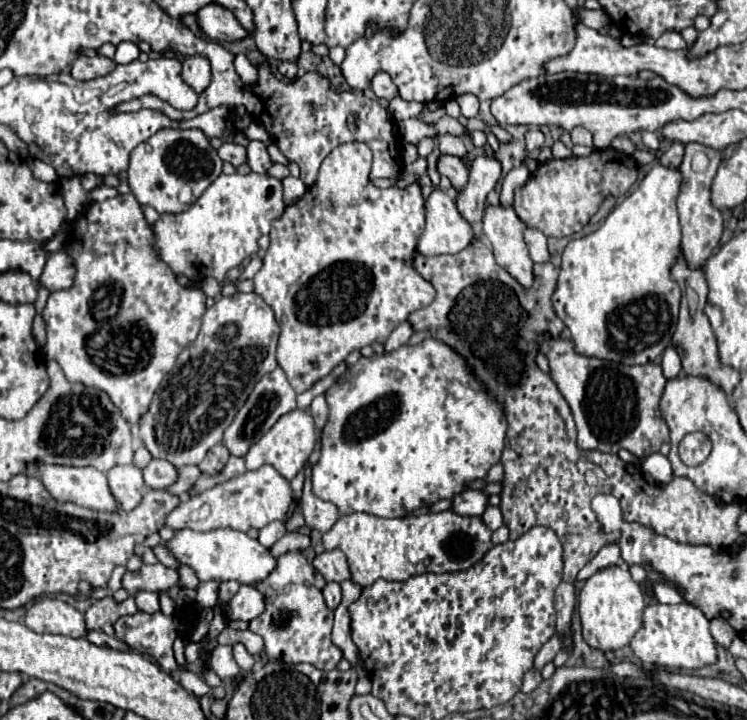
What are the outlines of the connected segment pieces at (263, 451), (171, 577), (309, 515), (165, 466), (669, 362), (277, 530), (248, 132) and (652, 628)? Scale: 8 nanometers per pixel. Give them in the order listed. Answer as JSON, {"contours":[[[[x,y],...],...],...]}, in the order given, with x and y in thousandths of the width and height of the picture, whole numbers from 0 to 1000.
{"contours":[[[[394,568],[388,574],[383,574],[383,579],[378,579],[378,585],[372,585],[372,590],[367,590],[343,618],[335,621],[329,638],[329,651],[340,654],[348,651],[351,646],[364,646],[367,651],[372,651],[372,657],[391,668],[396,663],[396,657],[410,646],[418,624],[420,624],[420,613],[423,613],[423,593],[420,593],[420,582],[412,571],[404,568]]],[[[217,782],[209,785],[190,785],[187,793],[169,793],[163,804],[163,815],[171,826],[182,826],[185,821],[225,821],[230,813],[238,810],[238,796],[233,790],[220,788]]],[[[415,668],[407,671],[407,685],[404,685],[404,713],[407,713],[407,721],[410,721],[410,729],[415,735],[426,735],[428,740],[436,740],[450,724],[452,724],[452,707],[439,699],[439,696],[431,696],[428,690],[423,690],[418,685],[418,676],[415,676]]],[[[203,638],[190,657],[195,674],[203,679],[222,679],[238,665],[238,651],[228,646],[222,638]]],[[[902,482],[892,485],[892,490],[886,493],[886,513],[889,513],[889,524],[892,526],[905,526],[910,521],[910,496],[902,488]]],[[[380,721],[380,724],[364,724],[361,729],[356,729],[356,732],[348,738],[345,751],[348,751],[353,760],[364,760],[380,740],[383,740],[383,721]]],[[[337,168],[329,179],[327,179],[327,188],[335,193],[335,196],[351,196],[351,199],[361,199],[361,190],[356,185],[356,179],[345,171],[345,168]]],[[[876,838],[862,846],[859,874],[846,885],[843,901],[867,926],[934,929],[959,918],[959,893],[948,874],[950,863],[924,838],[886,840]]]]}

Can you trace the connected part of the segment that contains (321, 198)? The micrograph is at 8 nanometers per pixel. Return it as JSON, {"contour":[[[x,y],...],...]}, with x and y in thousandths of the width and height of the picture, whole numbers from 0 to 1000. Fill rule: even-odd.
{"contour":[[[471,196],[471,199],[452,201],[434,221],[434,226],[428,232],[426,251],[418,260],[412,260],[412,265],[394,285],[386,285],[380,290],[378,301],[364,310],[361,343],[356,349],[356,357],[351,360],[353,368],[340,385],[340,407],[345,407],[367,429],[367,438],[369,438],[375,454],[378,454],[378,463],[375,463],[375,471],[372,471],[372,507],[380,513],[380,518],[383,518],[383,524],[386,524],[386,529],[388,529],[388,535],[394,538],[396,546],[410,543],[412,538],[418,538],[420,529],[426,529],[428,524],[436,524],[455,501],[461,501],[466,496],[469,488],[498,479],[501,474],[514,476],[517,468],[538,446],[544,446],[552,432],[576,424],[578,415],[581,415],[581,407],[584,407],[581,399],[570,388],[565,388],[557,379],[557,374],[552,371],[557,338],[560,338],[560,329],[565,326],[565,318],[568,318],[568,276],[565,276],[565,268],[562,268],[562,257],[549,257],[549,263],[506,263],[493,249],[495,229],[498,229],[498,213],[495,213],[495,204],[490,199]]]}

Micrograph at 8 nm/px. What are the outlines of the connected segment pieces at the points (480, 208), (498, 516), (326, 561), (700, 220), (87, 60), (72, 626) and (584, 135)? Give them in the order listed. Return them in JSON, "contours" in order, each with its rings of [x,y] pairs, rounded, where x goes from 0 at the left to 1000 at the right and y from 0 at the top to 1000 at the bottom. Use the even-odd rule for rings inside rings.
{"contours":[[[[645,213],[632,224],[627,257],[621,265],[613,268],[610,276],[610,288],[624,307],[629,310],[645,307],[651,296],[651,271],[664,260],[669,246],[672,246],[672,229],[661,215]]],[[[656,701],[656,704],[648,710],[648,715],[645,715],[645,724],[651,726],[651,732],[653,732],[653,735],[664,738],[664,735],[672,729],[672,713],[669,713],[669,707]]],[[[455,763],[447,765],[434,765],[431,771],[423,771],[423,776],[418,779],[420,790],[431,796],[431,801],[436,807],[466,807],[469,804],[469,785],[463,771]]],[[[934,199],[918,201],[918,215],[910,229],[910,238],[916,243],[916,257],[913,257],[913,265],[908,274],[908,299],[910,299],[910,310],[913,310],[913,354],[924,374],[940,374],[942,365],[948,363],[948,357],[953,354],[953,349],[961,343],[964,329],[967,329],[967,313],[969,313],[967,296],[964,296],[964,290],[959,290],[950,282],[950,257],[953,257],[953,249],[959,243],[964,224],[967,224],[967,213],[959,207],[950,207],[950,204],[934,201]],[[934,210],[942,210],[950,221],[948,235],[940,240],[926,238],[926,232],[924,232],[924,224],[926,224],[929,213],[934,213]]],[[[139,76],[104,79],[96,88],[94,104],[99,110],[104,110],[104,113],[118,113],[118,110],[129,110],[129,107],[137,107],[142,101],[150,101],[153,99],[153,90],[155,90],[155,85],[153,82],[145,82]]],[[[51,832],[35,846],[32,865],[48,879],[78,879],[91,885],[112,885],[115,868],[110,851],[80,832]]],[[[768,176],[768,179],[763,182],[763,188],[766,188],[766,196],[768,196],[768,199],[793,204],[793,185],[790,185],[787,179],[782,179],[782,176]]]]}

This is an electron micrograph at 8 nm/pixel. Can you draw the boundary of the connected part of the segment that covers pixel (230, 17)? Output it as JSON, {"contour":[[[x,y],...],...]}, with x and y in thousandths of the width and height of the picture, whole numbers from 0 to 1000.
{"contour":[[[276,7],[265,15],[265,32],[268,32],[268,40],[289,54],[289,57],[321,57],[321,54],[329,54],[335,46],[332,40],[327,40],[321,35],[321,29],[313,24],[313,18],[308,18],[305,13],[295,10],[295,7]]]}

